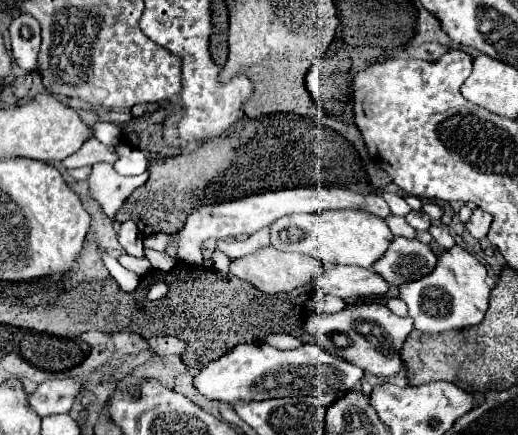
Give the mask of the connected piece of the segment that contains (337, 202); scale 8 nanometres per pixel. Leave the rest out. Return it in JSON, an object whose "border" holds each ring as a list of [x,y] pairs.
{"border":[[[309,186],[291,188],[291,190],[271,190],[263,194],[251,194],[245,198],[215,202],[215,204],[201,204],[189,216],[184,227],[172,234],[157,232],[143,239],[144,248],[165,250],[170,238],[175,238],[179,252],[177,260],[187,262],[191,266],[201,266],[201,242],[209,238],[229,238],[229,236],[253,236],[261,228],[269,226],[273,220],[293,214],[293,212],[321,212],[321,210],[337,210],[337,208],[357,208],[379,218],[389,216],[389,206],[379,194],[357,194],[353,190],[345,190],[336,186]]]}

